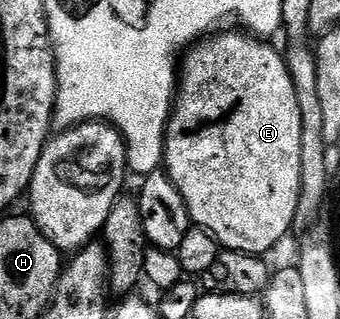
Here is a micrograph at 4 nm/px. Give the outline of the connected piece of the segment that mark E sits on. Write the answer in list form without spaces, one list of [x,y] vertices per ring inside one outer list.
[[[237,30],[238,32],[222,32],[217,34],[207,35],[205,38],[199,39],[197,43],[193,45],[181,57],[180,60],[180,75],[178,77],[178,86],[176,89],[176,95],[174,97],[174,107],[170,110],[170,120],[166,124],[166,147],[164,149],[164,171],[170,180],[176,186],[176,190],[180,190],[180,194],[184,198],[184,202],[188,206],[188,214],[191,221],[199,228],[205,228],[207,232],[211,232],[213,236],[218,239],[219,245],[223,249],[232,252],[247,252],[253,256],[259,254],[266,254],[269,248],[274,248],[286,235],[290,232],[290,227],[293,229],[296,224],[296,217],[298,215],[298,199],[300,198],[300,105],[296,103],[296,86],[292,86],[292,78],[288,74],[288,66],[286,65],[285,55],[281,51],[278,52],[270,45],[265,39],[259,38],[253,34],[247,34],[245,31]]]

